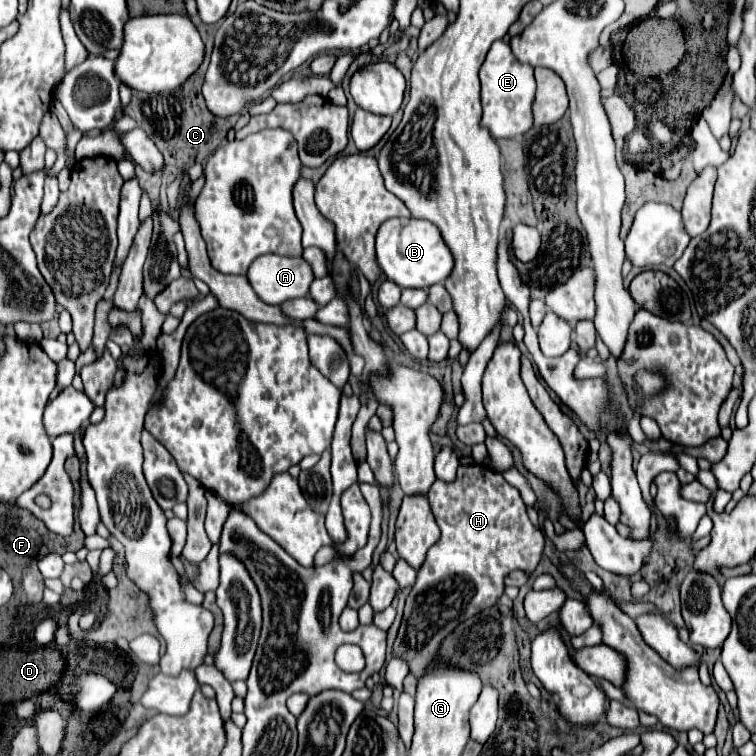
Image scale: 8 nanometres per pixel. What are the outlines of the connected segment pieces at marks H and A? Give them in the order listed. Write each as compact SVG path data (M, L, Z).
M462 465L452 483L436 479L428 491L428 499L442 535L438 543L430 547L426 561L418 571L416 583L406 597L404 617L392 647L392 655L406 661L410 675L414 677L420 677L426 671L444 637L448 637L460 623L464 623L464 619L478 615L484 611L484 607L492 607L500 595L504 595L504 579L508 573L514 569L532 573L544 553L542 531L530 523L520 491L486 465Z
M262 255L250 265L246 277L264 303L280 305L288 299L306 297L314 273L302 257Z

